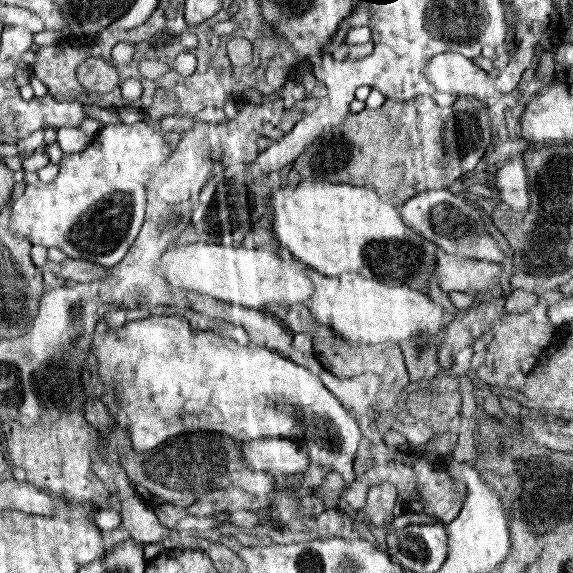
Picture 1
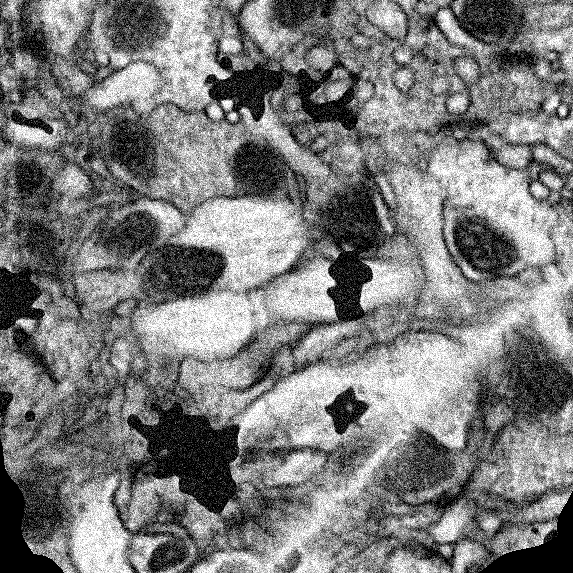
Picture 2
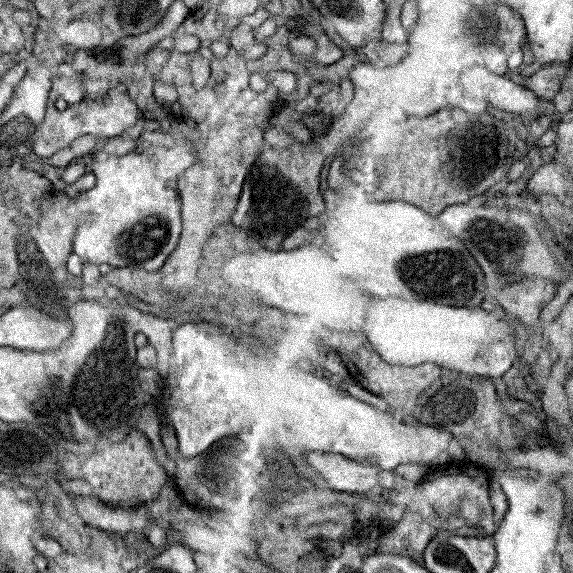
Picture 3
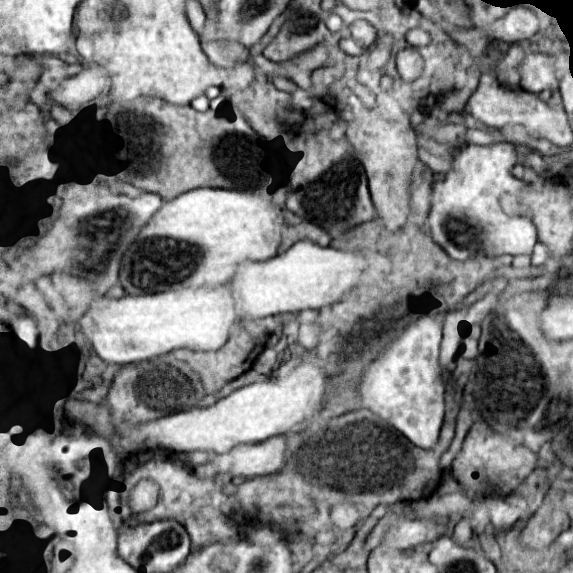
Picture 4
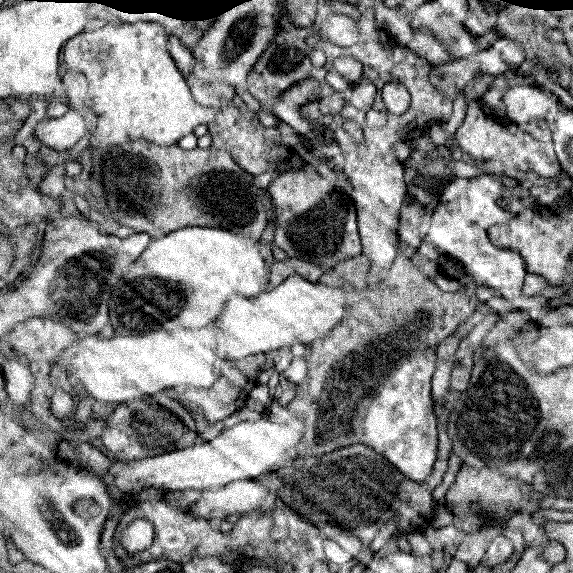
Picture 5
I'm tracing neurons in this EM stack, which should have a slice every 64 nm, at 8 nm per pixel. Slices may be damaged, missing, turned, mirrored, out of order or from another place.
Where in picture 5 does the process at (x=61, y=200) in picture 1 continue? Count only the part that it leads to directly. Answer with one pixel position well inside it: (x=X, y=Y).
(x=459, y=226)

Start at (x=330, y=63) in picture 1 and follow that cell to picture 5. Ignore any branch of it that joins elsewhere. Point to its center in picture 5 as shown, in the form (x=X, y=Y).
(x=138, y=93)

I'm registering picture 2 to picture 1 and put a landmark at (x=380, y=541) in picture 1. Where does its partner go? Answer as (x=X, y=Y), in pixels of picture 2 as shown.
(x=200, y=551)

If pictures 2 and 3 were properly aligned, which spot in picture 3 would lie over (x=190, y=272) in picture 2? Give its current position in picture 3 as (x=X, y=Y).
(x=428, y=276)

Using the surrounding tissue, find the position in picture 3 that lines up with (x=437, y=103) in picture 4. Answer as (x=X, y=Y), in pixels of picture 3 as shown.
(x=170, y=110)

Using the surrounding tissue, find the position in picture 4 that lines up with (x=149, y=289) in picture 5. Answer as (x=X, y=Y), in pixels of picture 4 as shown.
(x=159, y=250)

